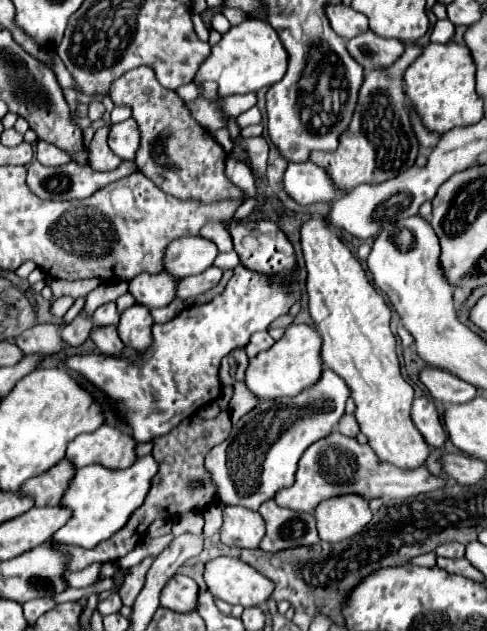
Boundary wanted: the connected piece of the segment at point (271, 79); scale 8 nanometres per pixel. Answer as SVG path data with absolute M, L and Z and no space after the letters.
M247 18L243 24L231 26L229 32L221 36L221 40L211 48L211 54L201 62L193 82L197 84L197 88L203 82L217 82L217 94L225 98L233 94L257 92L263 86L275 84L285 74L285 68L287 56L277 32L263 20Z

